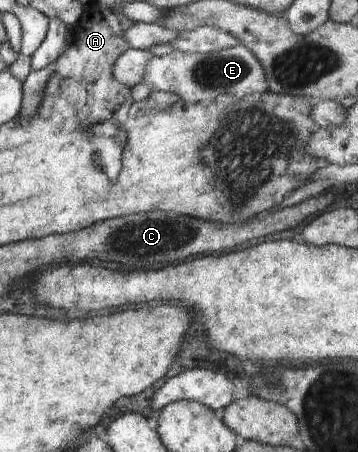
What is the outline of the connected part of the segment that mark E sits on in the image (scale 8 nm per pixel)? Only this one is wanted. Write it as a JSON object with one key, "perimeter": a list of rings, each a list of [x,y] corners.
{"perimeter":[[[229,46],[225,50],[205,53],[173,51],[167,55],[154,56],[147,62],[142,82],[153,86],[153,91],[163,90],[177,94],[185,102],[210,103],[220,94],[229,93],[238,97],[263,94],[269,90],[263,66],[244,46]]]}

